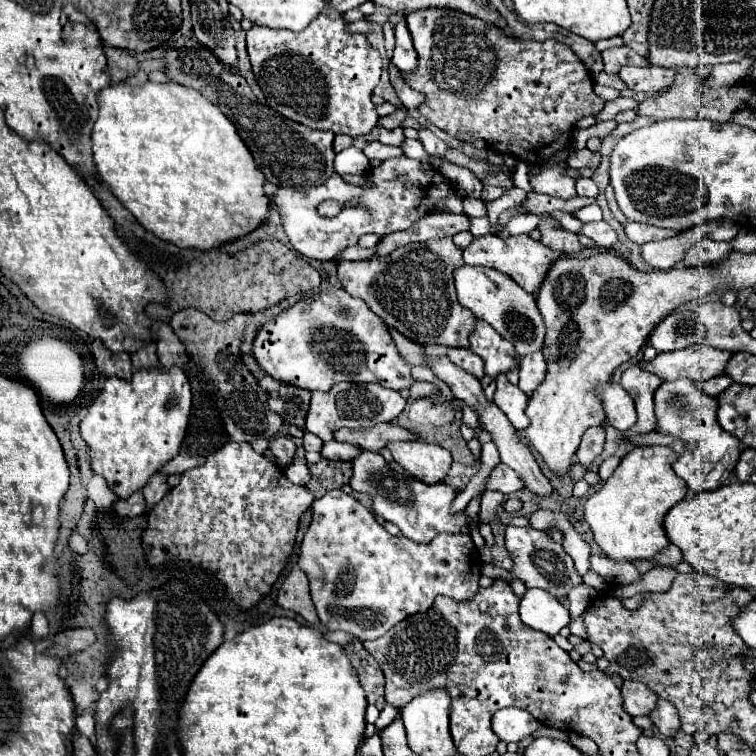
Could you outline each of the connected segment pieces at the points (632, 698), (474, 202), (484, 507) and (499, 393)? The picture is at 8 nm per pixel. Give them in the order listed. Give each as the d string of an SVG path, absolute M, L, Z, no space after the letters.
M625 681L623 685L623 709L635 717L635 715L651 715L651 711L657 707L657 695L637 683L637 681Z
M465 197L463 211L465 211L467 217L483 217L483 215L487 215L487 205L485 205L485 201L479 201L479 199L473 199L473 197Z
M485 491L483 499L481 499L481 513L479 513L481 519L487 521L487 523L491 523L497 505L503 505L503 501L505 499L503 499L501 493L497 493L497 491Z
M503 373L497 377L497 391L493 395L493 403L509 417L515 429L525 429L529 425L529 419L525 415L527 397L517 385L511 385Z

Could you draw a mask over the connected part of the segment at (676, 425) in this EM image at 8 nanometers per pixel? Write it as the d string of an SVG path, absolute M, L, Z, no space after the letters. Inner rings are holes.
M675 379L665 381L655 391L655 415L657 431L669 433L687 443L687 451L677 459L675 473L689 485L691 493L715 491L725 483L739 459L739 441L717 423L717 399L701 393L695 381Z

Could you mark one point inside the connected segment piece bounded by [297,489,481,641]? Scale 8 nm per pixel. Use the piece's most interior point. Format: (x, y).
(363, 581)

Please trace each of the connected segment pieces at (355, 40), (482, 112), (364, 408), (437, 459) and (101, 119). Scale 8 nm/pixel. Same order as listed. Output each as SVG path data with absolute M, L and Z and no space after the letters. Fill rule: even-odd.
M337 9L321 11L311 21L311 25L299 33L253 25L247 31L247 51L251 57L253 73L257 77L261 91L267 97L269 107L279 111L281 115L297 123L309 125L313 129L329 129L335 135L345 133L349 137L367 135L377 125L379 115L375 111L375 105L371 103L371 93L379 83L383 61L379 51L369 45L367 35L347 31L347 21L343 19L341 11Z
M421 9L405 15L405 19L417 51L417 69L413 73L403 73L401 77L411 89L417 89L425 95L425 101L417 107L417 111L455 139L483 139L495 153L509 153L519 161L527 161L529 165L541 165L543 169L541 175L537 175L535 193L561 199L575 197L575 179L565 175L567 163L551 163L551 159L555 153L569 149L571 133L577 121L599 113L605 105L605 101L593 93L591 75L579 57L567 45L555 39L509 39L495 25L483 25L483 21L447 9Z
M337 383L331 391L315 391L311 397L311 407L307 413L307 431L315 433L323 441L333 441L335 431L341 427L361 429L373 427L377 423L391 423L399 417L399 413L407 407L407 399L403 399L397 391L387 389L379 383ZM347 395L347 407L345 407Z
M397 441L387 445L393 453L393 459L415 479L435 485L443 481L453 463L447 449L427 443L427 441Z
M147 81L143 87L133 87L129 83L113 83L105 91L97 93L97 103L99 103L99 117L97 117L95 127L93 127L93 157L95 157L99 177L113 191L113 195L137 217L137 221L141 221L141 225L145 229L149 229L151 233L155 233L157 237L161 237L165 241L171 241L177 247L209 251L209 249L221 247L223 243L231 243L235 239L241 239L241 237L253 233L259 225L263 225L267 221L267 217L269 217L269 197L265 195L265 189L263 189L265 187L265 175L255 165L253 155L249 153L247 145L239 137L233 123L213 103L209 103L209 99L205 99L201 93L197 93L189 87L183 87L179 83L153 83L153 81Z

